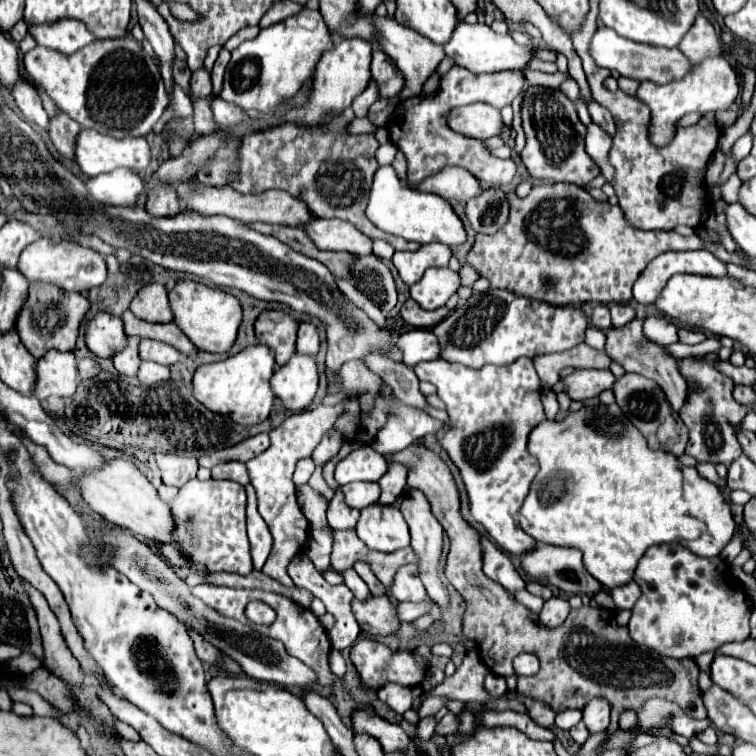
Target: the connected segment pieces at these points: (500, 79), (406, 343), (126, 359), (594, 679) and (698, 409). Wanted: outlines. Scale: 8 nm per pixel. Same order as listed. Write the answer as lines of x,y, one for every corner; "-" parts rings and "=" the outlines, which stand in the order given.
454,66
446,76
442,76
442,90
436,96
416,96
401,101
390,116
388,132
390,140
406,154
408,158
408,180
412,184
424,180
426,176
436,174
444,166
462,166
472,172
478,180
484,180
486,186
506,186
516,176
516,164
512,160
502,160
492,156
482,140
466,138
452,132
446,126
446,112
450,108
460,108
472,102
486,102
499,111
522,92
524,76
522,72
496,72
496,74
472,74
462,66
=
410,330
398,338
398,346
404,352
404,364
416,366
422,360
434,360
440,356
438,338
432,330
=
130,336
130,338
128,338
128,346
126,346
126,350
120,352
120,354
116,354
116,356
112,358
114,368
116,368
120,374
128,376
128,378
134,378
134,376
138,374
138,366
140,366
138,342
140,342
138,336
=
412,444
406,450
390,456
390,460
406,464
408,486
422,490
428,496
434,518
442,524
444,532
450,538
450,552
444,574
468,604
464,614
464,636
478,646
476,650
490,672
504,678
512,676
512,660
520,652
532,652
540,658
540,672
534,676
518,676
520,696
540,700
548,704
556,714
568,708
582,710
582,706
590,698
604,696
612,702
612,722
616,724
616,730
618,718
624,710
640,712
640,708
650,698
670,700
678,704
688,716
706,718
706,708
702,704
700,688
696,682
698,666
692,658
676,660
636,644
630,638
628,628
618,626
614,612
606,608
582,606
570,610
568,618
558,628
546,628
544,624
540,624
538,614
516,602
504,586
484,576
480,536
460,516
460,494
454,476
442,462
442,458
424,446
418,448
416,444
=
716,352
698,356
698,360
696,358
678,360
678,370
682,372
682,376
694,382
692,386
688,384
688,398
680,410
680,418
690,428
686,454
694,456
700,462
712,462
712,464
722,462
730,466
734,458
742,454
742,448
738,446
738,440
736,440
736,432
740,430
740,424
746,416
746,408
732,398
734,382
716,368
718,362
720,358

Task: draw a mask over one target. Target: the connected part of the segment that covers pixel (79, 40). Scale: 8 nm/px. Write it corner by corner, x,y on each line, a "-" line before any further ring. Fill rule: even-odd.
68,18
58,20
54,24
30,26
30,34
40,46
46,46
64,54
72,54
82,46
90,44
92,40
96,40
94,34
86,28
86,24
82,24
80,20
68,20

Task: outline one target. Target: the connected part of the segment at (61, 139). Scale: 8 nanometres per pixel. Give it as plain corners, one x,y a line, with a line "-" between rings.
58,114
54,118
50,118
50,126
48,126
48,134
56,146
56,150
70,158
74,156
74,140
76,140
76,134
80,130
80,124
74,122
68,114

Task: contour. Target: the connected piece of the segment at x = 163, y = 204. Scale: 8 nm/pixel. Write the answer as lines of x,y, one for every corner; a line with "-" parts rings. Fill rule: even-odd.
174,184
158,186
150,192
146,200
146,210
152,216
174,216
180,212
180,200

